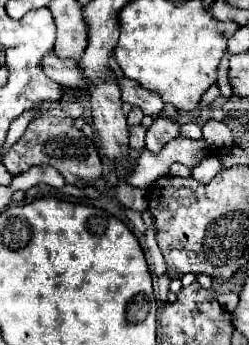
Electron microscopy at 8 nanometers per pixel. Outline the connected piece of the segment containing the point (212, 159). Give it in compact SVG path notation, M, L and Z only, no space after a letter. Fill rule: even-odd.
M211 152L209 156L205 156L205 158L193 168L191 176L193 176L195 180L199 180L199 182L209 182L219 170L221 170L221 162L219 162L217 154Z

